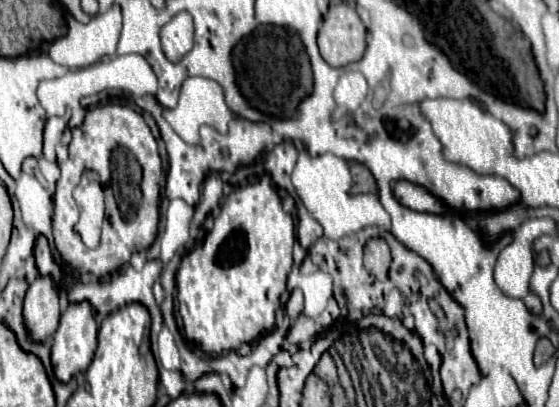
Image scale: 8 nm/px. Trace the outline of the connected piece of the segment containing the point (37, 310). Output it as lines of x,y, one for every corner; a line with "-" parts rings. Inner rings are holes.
49,276
29,284
23,300
23,322
33,342
47,342
59,326
59,296

